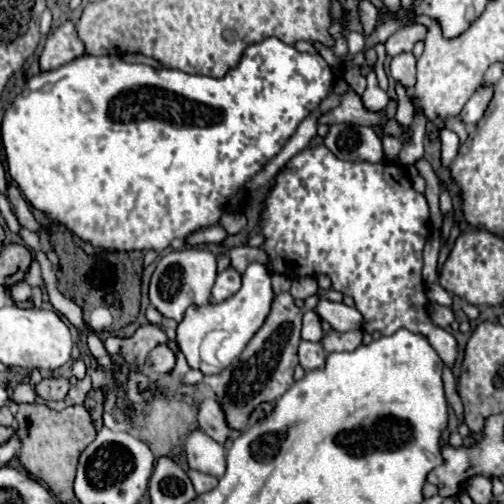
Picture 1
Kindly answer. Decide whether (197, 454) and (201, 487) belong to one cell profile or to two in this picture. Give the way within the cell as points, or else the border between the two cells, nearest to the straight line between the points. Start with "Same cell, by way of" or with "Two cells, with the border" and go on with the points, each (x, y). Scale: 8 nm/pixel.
Two cells, with the border (186, 468), (200, 471), (200, 473), (206, 473), (206, 475), (213, 475), (214, 477), (219, 478)

